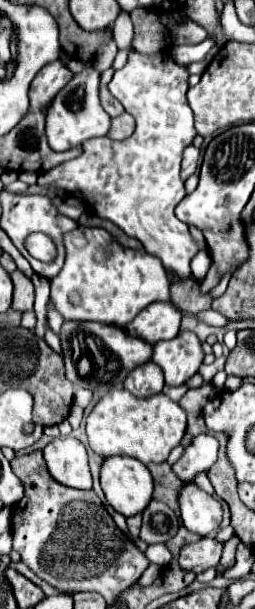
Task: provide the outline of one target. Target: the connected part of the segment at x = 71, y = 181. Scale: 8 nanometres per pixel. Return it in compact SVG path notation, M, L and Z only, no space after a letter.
M130 51L126 65L114 73L108 89L124 105L126 113L134 117L134 133L124 141L106 137L84 141L82 155L38 177L38 185L56 185L72 197L84 199L86 207L98 217L112 221L126 235L136 237L148 253L156 253L162 259L174 277L182 279L192 277L190 261L200 251L188 225L174 215L174 207L186 195L180 179L182 151L196 137L194 115L186 101L188 77L188 67L176 63L170 51L152 55Z

